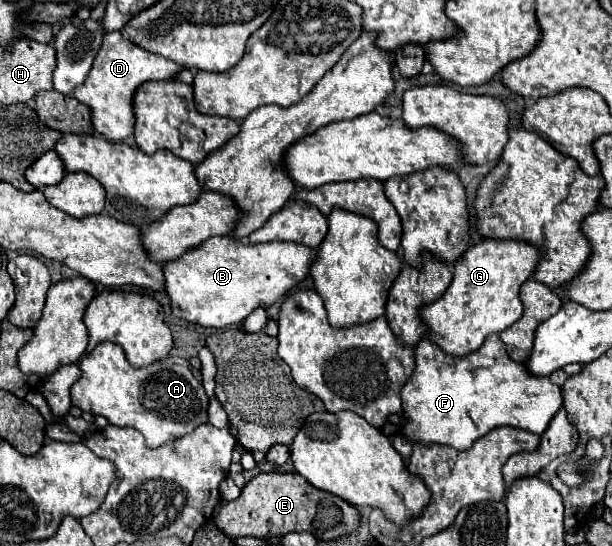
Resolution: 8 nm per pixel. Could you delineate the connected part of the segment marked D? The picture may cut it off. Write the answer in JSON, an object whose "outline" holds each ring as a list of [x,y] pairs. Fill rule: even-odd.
{"outline":[[[113,31],[103,37],[101,49],[95,57],[89,77],[87,77],[85,85],[77,87],[73,97],[85,105],[91,105],[93,127],[97,133],[105,135],[111,141],[123,141],[133,133],[133,127],[135,127],[133,95],[135,95],[137,87],[141,83],[153,81],[153,79],[175,79],[179,71],[183,71],[181,65],[177,65],[161,55],[149,53],[149,51],[137,47],[135,43],[123,39],[119,31]]]}

